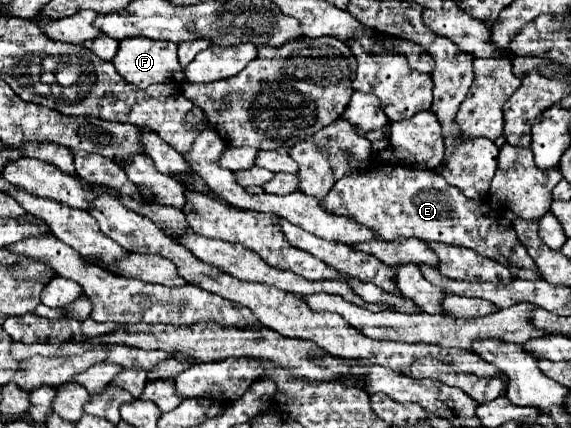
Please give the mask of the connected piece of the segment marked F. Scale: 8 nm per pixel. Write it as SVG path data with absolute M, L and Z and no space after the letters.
M127 37L119 43L119 51L113 57L113 65L117 73L133 83L137 89L145 89L153 83L175 83L181 85L185 81L183 69L177 59L177 45L167 43L167 41L153 41L147 37Z

